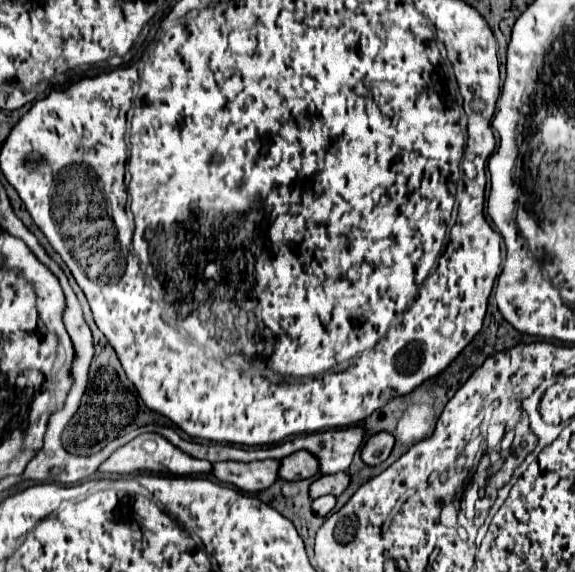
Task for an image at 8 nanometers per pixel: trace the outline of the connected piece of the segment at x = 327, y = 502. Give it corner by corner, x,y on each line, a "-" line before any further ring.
320,496
316,500
312,500
312,512
316,512
316,516
328,516
330,510
334,508
336,498
334,496

